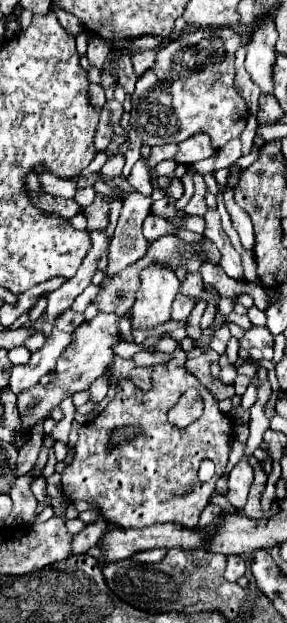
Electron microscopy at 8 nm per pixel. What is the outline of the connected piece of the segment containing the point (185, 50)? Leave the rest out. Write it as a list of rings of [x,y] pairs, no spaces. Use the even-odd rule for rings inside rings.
[[[217,27],[185,31],[157,49],[155,65],[145,71],[145,75],[139,75],[131,95],[131,125],[145,145],[181,143],[195,133],[207,133],[213,149],[219,151],[229,139],[241,135],[249,113],[233,85],[233,61],[239,45],[241,37],[231,27]],[[163,93],[169,93],[171,107],[159,107],[159,97]]]

